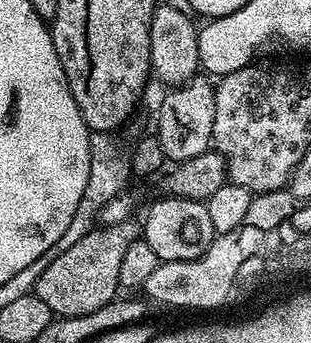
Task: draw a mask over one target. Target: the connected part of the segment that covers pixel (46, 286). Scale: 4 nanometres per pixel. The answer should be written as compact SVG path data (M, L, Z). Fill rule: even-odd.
M127 218L122 223L97 225L62 254L42 274L34 285L32 294L44 301L57 317L79 317L103 309L103 305L118 298L121 282L119 281L119 261L123 253L142 234L140 222L133 223Z

